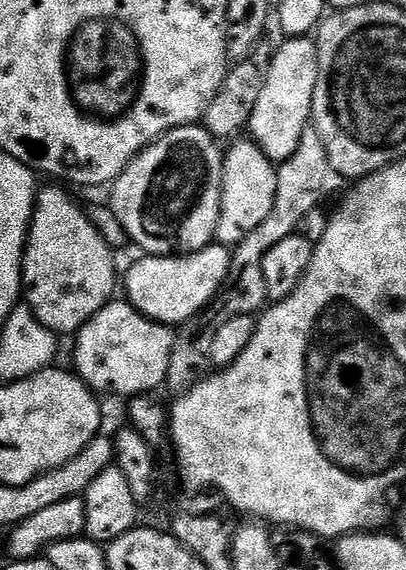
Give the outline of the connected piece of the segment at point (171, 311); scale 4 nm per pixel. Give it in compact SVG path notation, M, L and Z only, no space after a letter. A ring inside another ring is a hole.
M210 245L190 255L145 255L123 275L124 298L139 313L166 325L180 325L196 317L210 303L229 272L231 251Z

